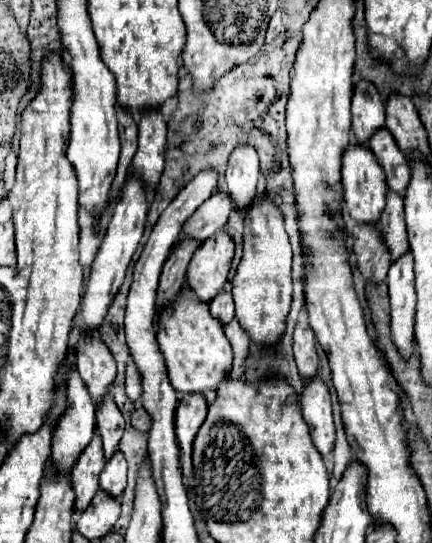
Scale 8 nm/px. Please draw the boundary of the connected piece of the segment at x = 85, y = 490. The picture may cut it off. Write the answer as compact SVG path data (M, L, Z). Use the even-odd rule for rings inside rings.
M96 432L92 442L88 444L88 448L80 454L78 464L70 472L72 490L76 494L74 510L86 510L88 504L92 502L92 498L96 496L98 476L100 476L104 464L106 464L106 460L104 460L104 452L102 452L102 440Z

